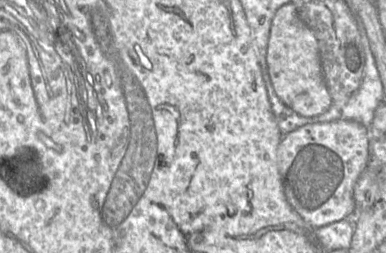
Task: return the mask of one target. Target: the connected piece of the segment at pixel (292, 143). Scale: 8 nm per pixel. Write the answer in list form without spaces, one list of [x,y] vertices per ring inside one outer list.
[[[351,120],[308,124],[285,135],[277,149],[277,161],[285,198],[292,209],[313,229],[344,219],[355,219],[355,184],[370,160],[368,127]]]

